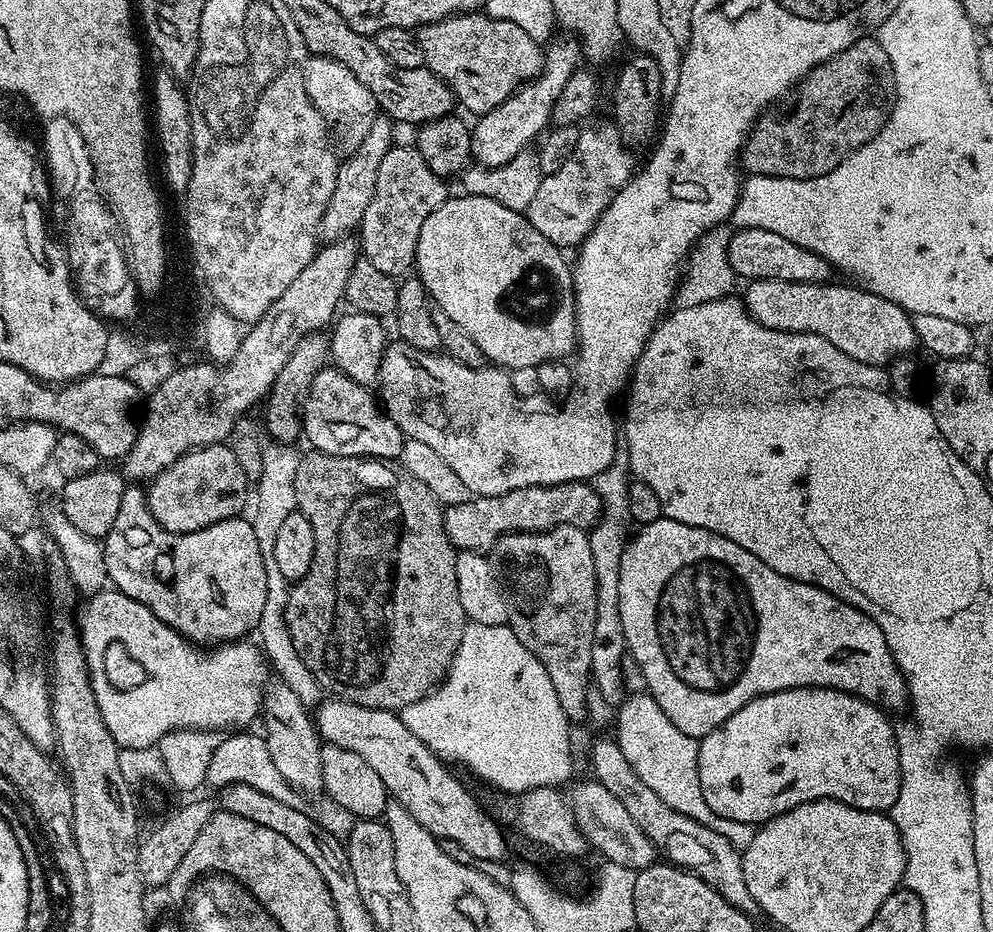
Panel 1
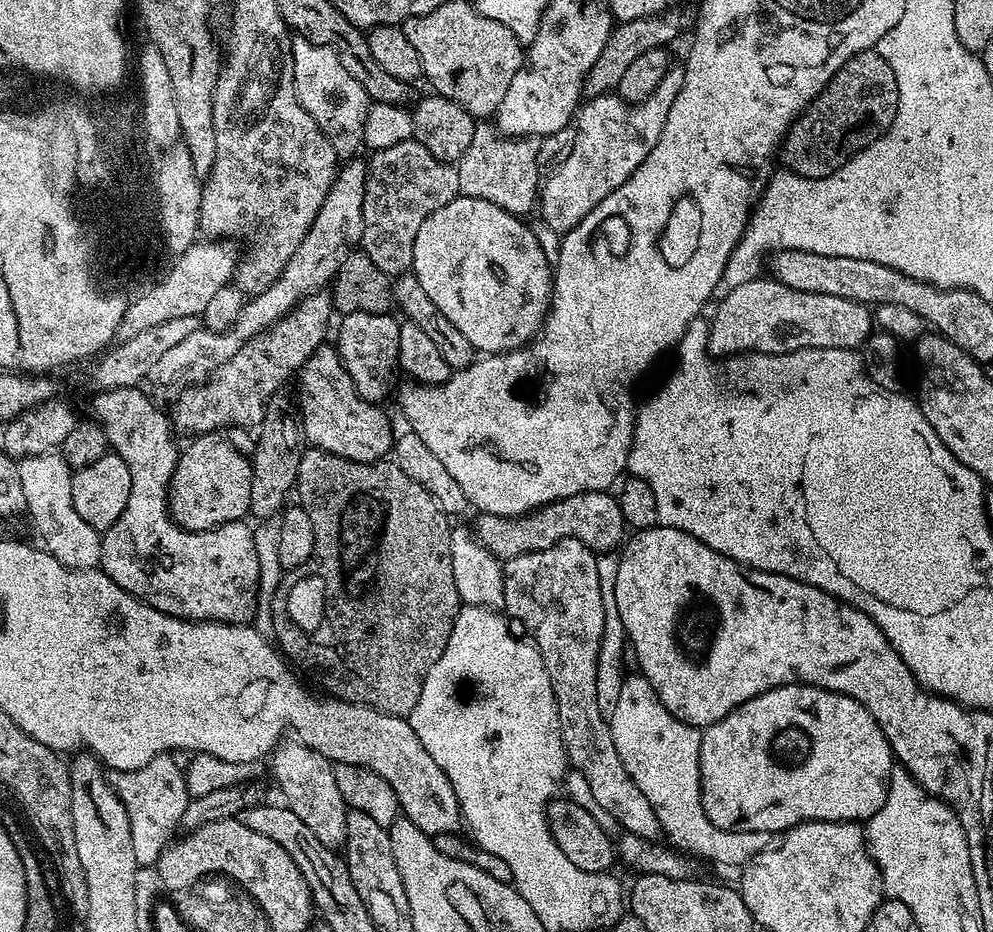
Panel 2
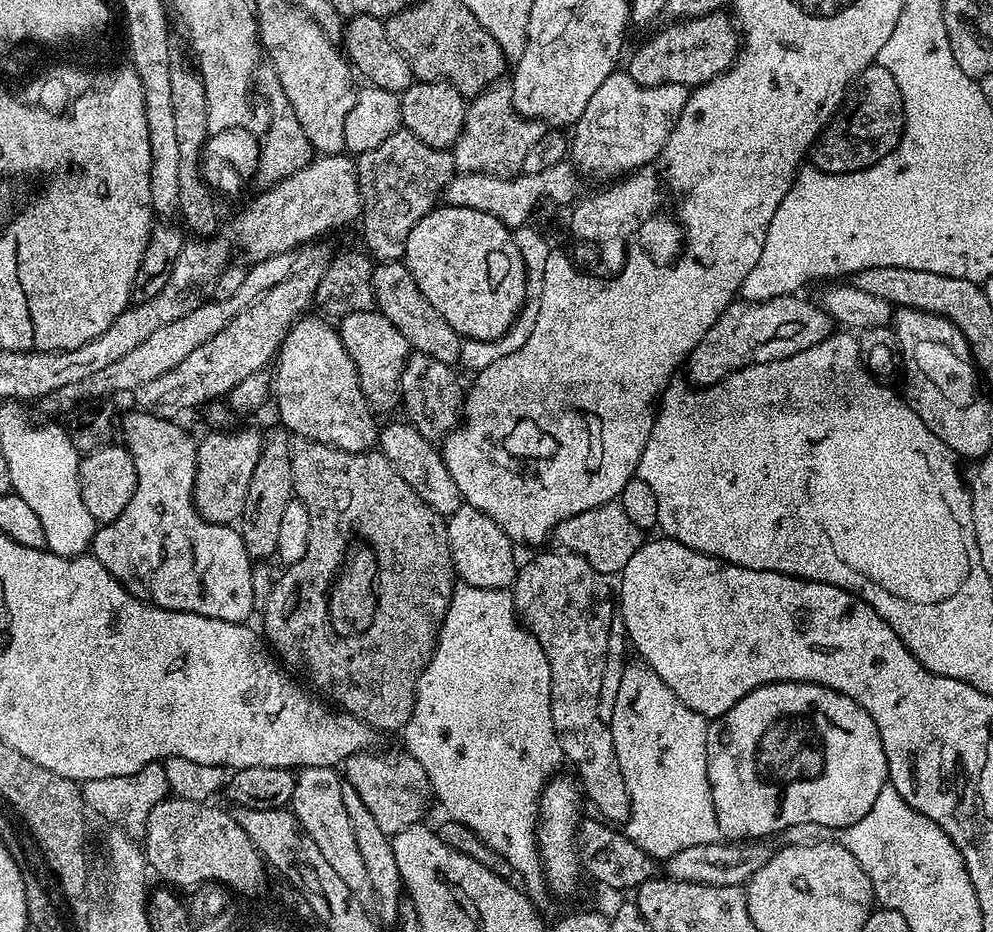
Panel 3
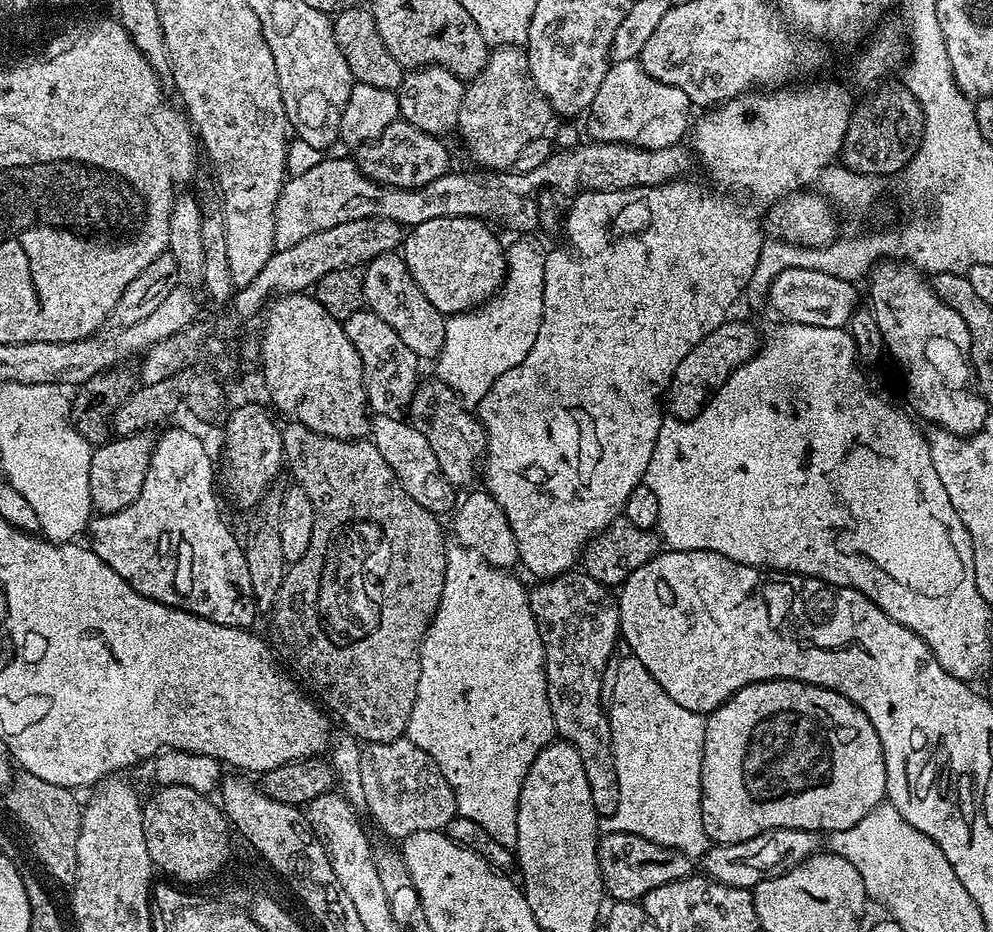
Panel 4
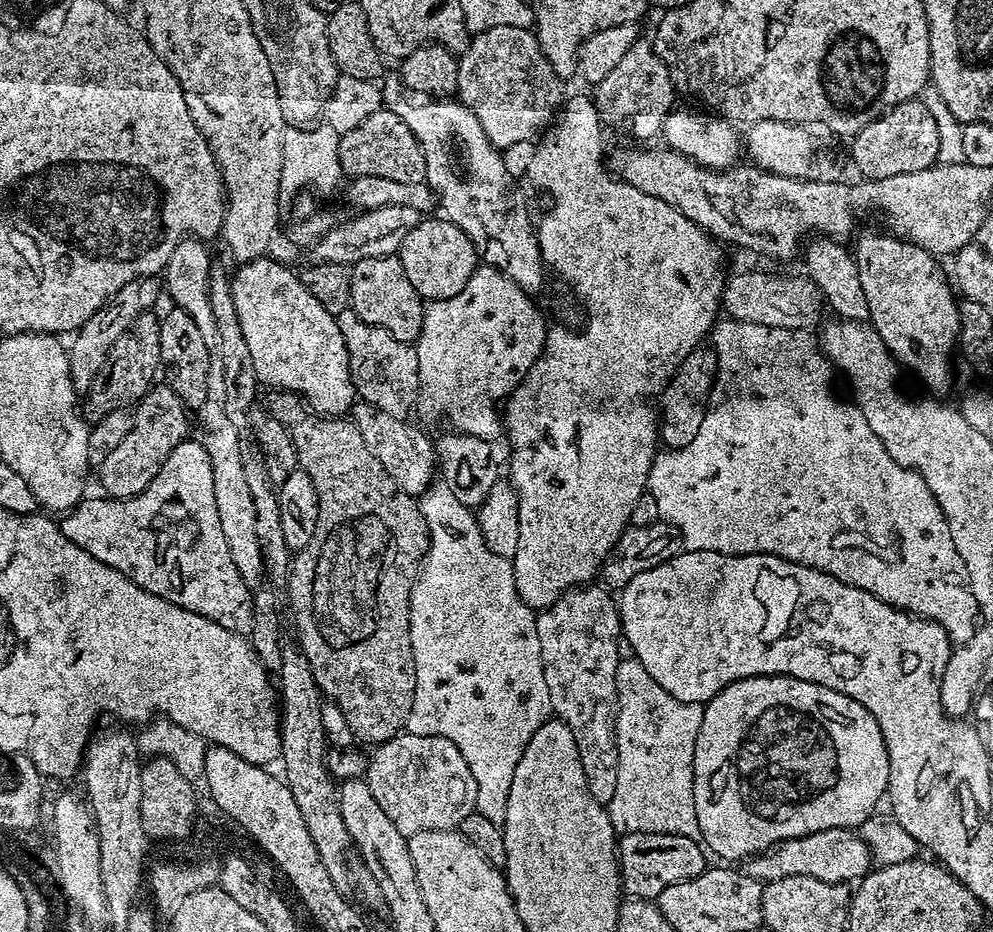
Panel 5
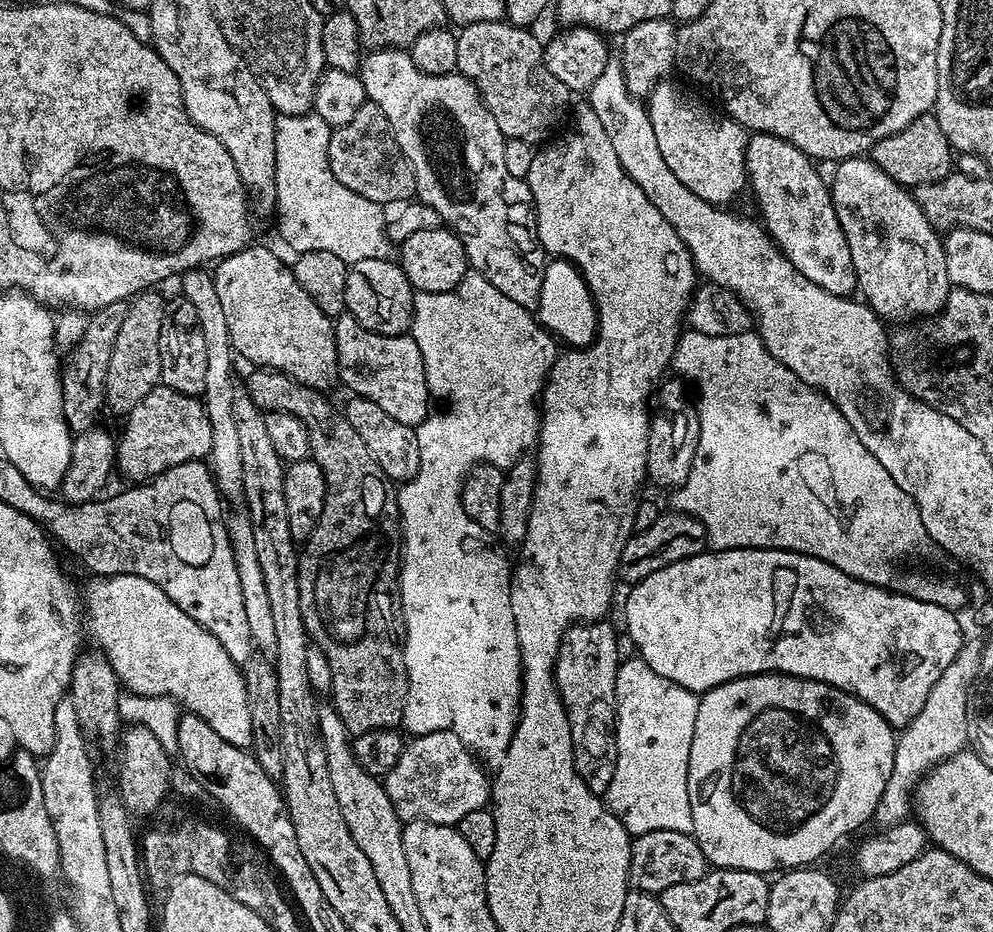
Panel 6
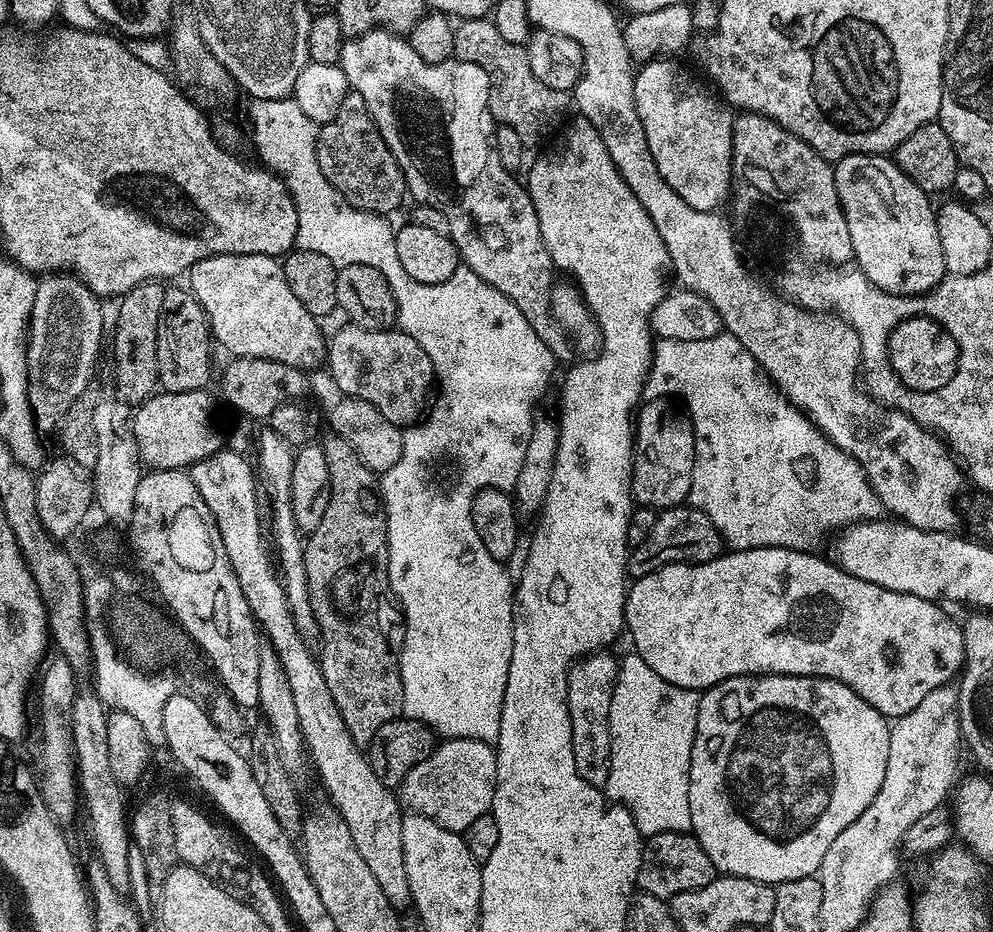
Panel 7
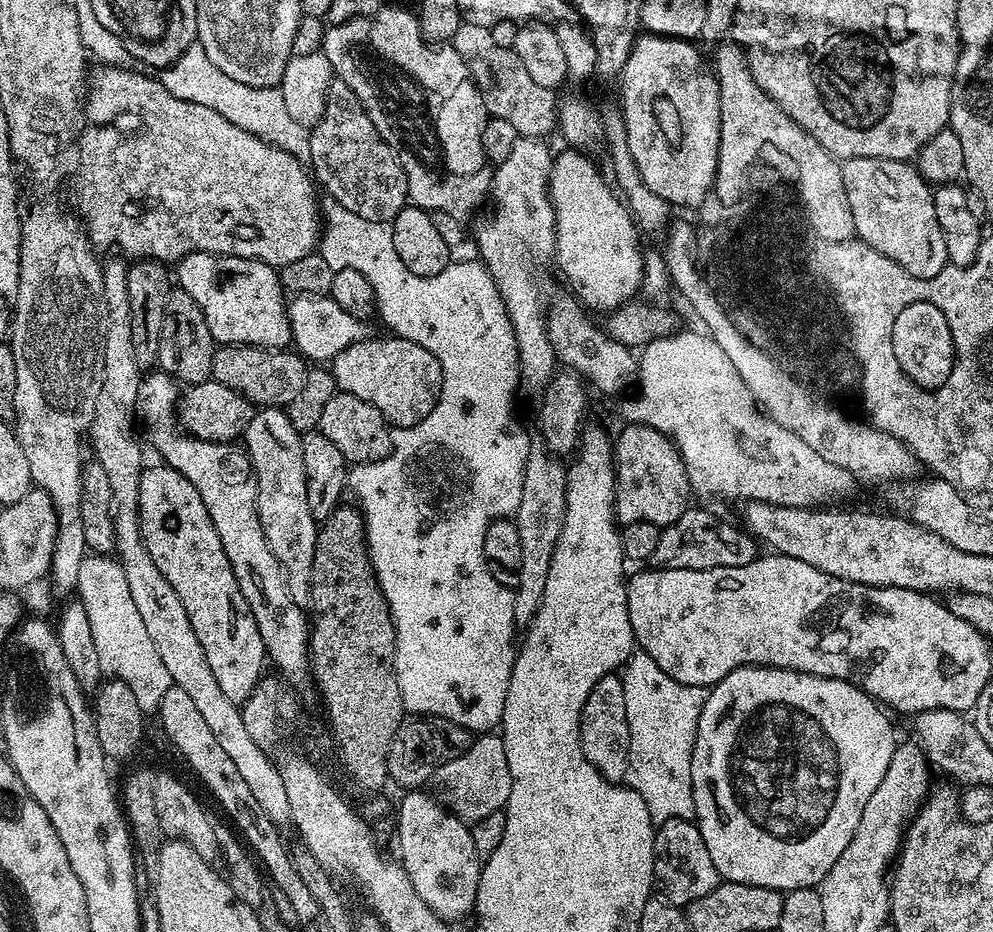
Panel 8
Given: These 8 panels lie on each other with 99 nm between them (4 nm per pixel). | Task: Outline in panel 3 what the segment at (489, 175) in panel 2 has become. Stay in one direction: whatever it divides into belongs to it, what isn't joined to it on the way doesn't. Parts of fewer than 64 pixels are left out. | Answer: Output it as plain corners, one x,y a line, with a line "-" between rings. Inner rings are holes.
493,86
487,92
471,97
464,129
451,149
460,172
481,172
497,178
512,178
523,169
526,154
546,131
539,120
529,120
516,113
511,87

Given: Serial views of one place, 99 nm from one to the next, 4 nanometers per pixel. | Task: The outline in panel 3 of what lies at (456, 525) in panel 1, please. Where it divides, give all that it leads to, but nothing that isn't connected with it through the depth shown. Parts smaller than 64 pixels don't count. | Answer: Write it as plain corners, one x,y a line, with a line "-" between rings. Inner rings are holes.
618,502
594,506
590,510
582,510
582,514
574,514
574,518
566,518
558,522
551,539
557,540
559,547
566,552
576,552
601,576
608,578
610,574
623,572
626,562
634,558
634,554
642,543
642,529
634,526
630,518
626,518
626,510

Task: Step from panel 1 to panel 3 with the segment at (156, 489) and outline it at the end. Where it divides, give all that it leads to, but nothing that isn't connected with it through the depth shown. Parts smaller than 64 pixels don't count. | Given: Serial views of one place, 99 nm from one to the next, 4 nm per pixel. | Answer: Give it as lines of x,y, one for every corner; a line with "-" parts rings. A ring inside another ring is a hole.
241,427
230,432
209,431
208,437
196,446
196,477
192,500
200,517
211,524
235,525
244,513
250,478
260,457
261,433

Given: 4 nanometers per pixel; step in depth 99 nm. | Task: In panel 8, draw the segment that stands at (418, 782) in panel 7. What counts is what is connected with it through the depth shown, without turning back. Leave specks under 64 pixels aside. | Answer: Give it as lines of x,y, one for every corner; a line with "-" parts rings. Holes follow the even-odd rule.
477,735
461,756
447,760
445,764
440,764
436,768
432,774
430,788
439,803
469,826
486,818
486,814
501,811
507,805
508,795
512,789
503,735

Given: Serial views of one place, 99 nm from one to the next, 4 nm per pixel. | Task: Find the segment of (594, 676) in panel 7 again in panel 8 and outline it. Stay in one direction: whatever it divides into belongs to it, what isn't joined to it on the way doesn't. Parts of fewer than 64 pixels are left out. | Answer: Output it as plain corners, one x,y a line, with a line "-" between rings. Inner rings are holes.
609,674
596,683
580,712
580,749
605,780
620,782
628,771
628,719
624,701
624,681

